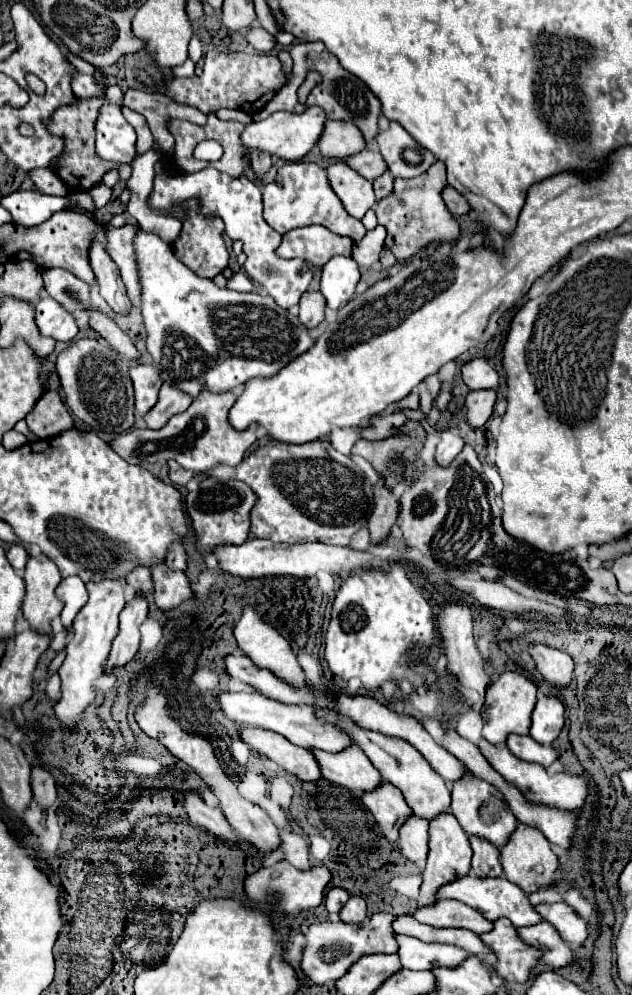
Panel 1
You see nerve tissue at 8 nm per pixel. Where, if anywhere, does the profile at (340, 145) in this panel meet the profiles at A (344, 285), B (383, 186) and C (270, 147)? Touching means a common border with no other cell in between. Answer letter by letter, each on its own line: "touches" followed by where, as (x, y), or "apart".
A: apart
B: apart
C: touches (320, 134)

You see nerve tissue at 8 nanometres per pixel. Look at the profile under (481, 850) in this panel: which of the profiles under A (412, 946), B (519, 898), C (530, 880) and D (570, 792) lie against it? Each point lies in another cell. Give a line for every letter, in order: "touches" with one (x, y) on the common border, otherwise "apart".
A: apart
B: touches (488, 876)
C: touches (500, 862)
D: apart

